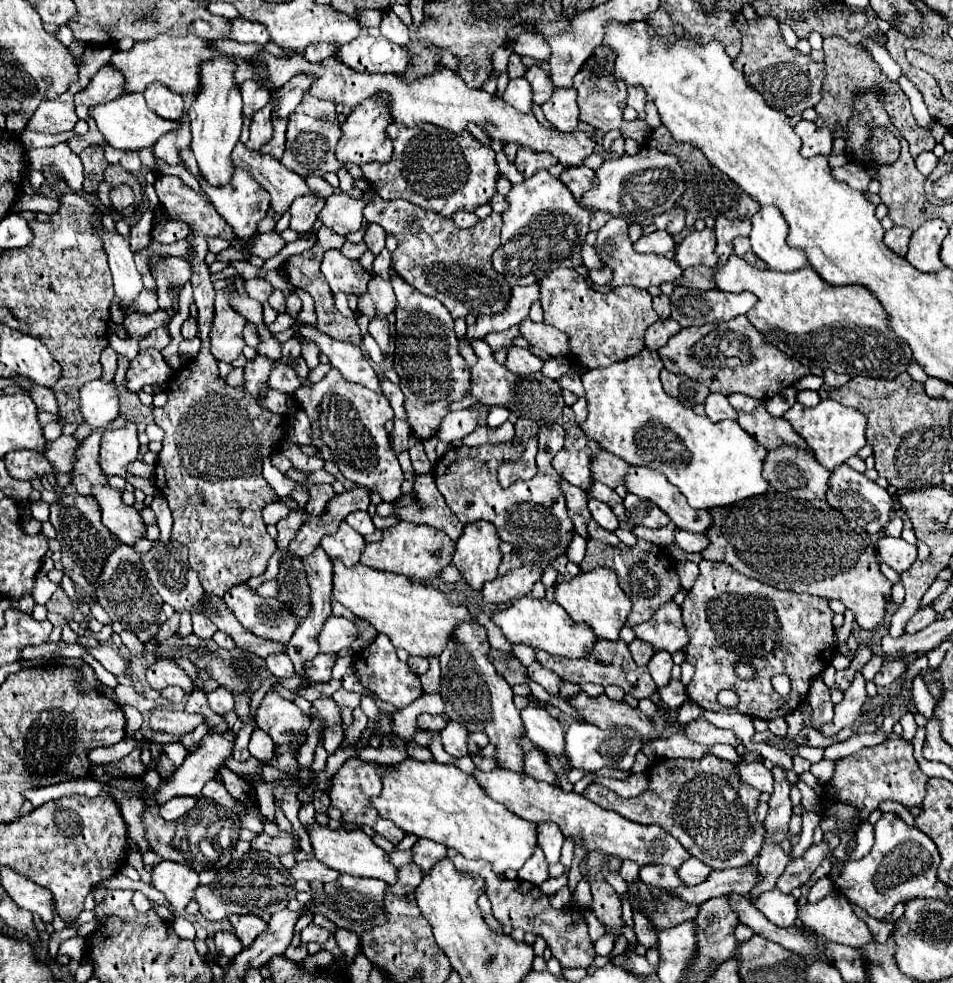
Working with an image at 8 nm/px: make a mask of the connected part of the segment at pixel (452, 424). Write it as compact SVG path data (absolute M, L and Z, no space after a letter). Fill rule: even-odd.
M476 407L464 409L464 411L456 411L456 413L448 413L444 417L444 421L440 423L438 429L438 437L446 443L452 443L454 439L462 439L464 435L468 435L470 431L476 429L476 421L478 421L478 411Z

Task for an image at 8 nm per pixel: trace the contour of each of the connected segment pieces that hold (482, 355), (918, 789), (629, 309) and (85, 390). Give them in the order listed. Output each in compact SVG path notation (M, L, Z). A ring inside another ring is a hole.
M480 339L472 341L472 349L478 355L478 363L472 367L472 385L468 395L472 395L480 405L500 405L506 407L510 413L516 413L518 417L526 417L544 425L554 423L562 415L566 403L562 399L562 387L554 379L548 379L540 371L532 375L516 375L508 371L504 365L494 361L490 347Z
M890 733L884 743L880 745L872 745L872 747L864 747L860 749L858 753L854 755L848 755L844 759L838 759L836 761L836 771L834 771L834 777L830 779L830 783L824 785L822 789L822 795L820 795L820 801L822 801L822 815L824 817L832 817L836 819L838 823L848 823L848 825L854 825L854 831L858 829L858 825L866 823L870 813L876 811L880 807L880 803L884 801L896 801L900 805L904 805L906 809L908 807L914 807L914 805L922 805L924 801L924 793L926 793L926 785L928 785L928 777L920 771L918 767L918 761L914 759L912 755L912 741L906 741L894 733Z
M554 269L548 271L542 279L542 309L544 309L544 323L564 331L570 337L572 357L584 363L588 369L596 367L608 367L616 361L624 361L632 357L634 353L644 349L644 333L646 329L658 319L658 315L652 309L652 295L646 289L638 289L632 285L626 285L610 291L610 293L598 293L588 287L588 283L572 269Z
M92 381L80 387L80 405L84 421L92 425L96 431L98 427L106 427L118 415L120 395L114 387L114 381Z

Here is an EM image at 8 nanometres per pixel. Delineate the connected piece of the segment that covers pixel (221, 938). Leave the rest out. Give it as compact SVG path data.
M218 931L214 935L214 943L216 943L216 951L226 957L236 957L236 953L240 953L242 949L242 943L230 931Z

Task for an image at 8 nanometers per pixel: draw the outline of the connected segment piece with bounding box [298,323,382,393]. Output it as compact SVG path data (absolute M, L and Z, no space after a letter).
M298 323L298 331L306 341L316 343L320 353L328 355L330 363L342 373L344 379L348 379L352 383L360 383L376 393L382 393L380 379L374 373L374 369L370 367L368 359L362 355L360 347L336 341L336 339L328 337L326 333L320 333L318 329L314 329L308 323Z

